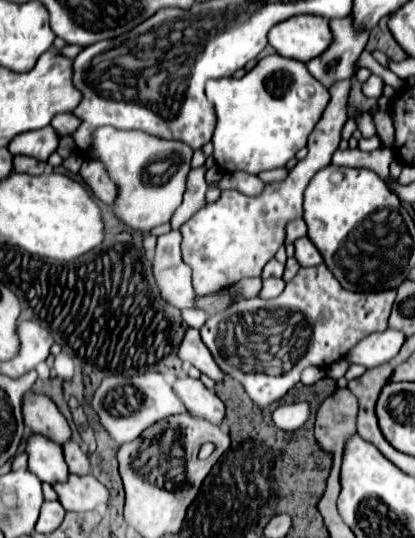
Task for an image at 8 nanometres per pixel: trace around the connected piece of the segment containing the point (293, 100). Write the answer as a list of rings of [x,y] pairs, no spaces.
[[[273,54],[273,56],[259,60],[257,66],[239,80],[219,78],[219,80],[207,82],[207,96],[215,104],[215,112],[217,112],[217,126],[211,138],[215,146],[213,158],[217,166],[223,172],[245,170],[249,174],[259,174],[263,170],[285,166],[295,156],[295,152],[307,144],[307,138],[313,126],[319,122],[329,102],[327,88],[321,82],[313,80],[313,76],[309,76],[307,64],[293,60],[293,58],[285,58],[281,54]]]

